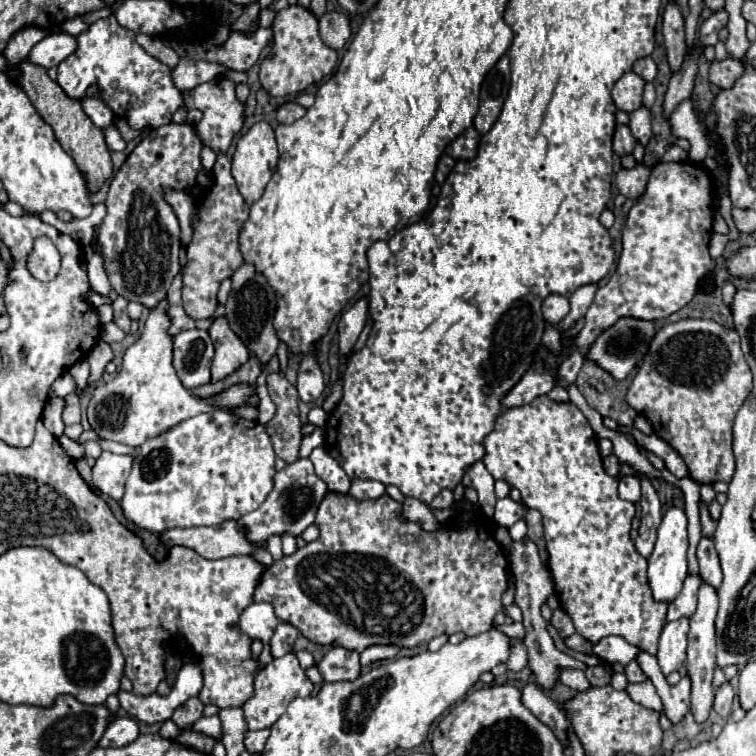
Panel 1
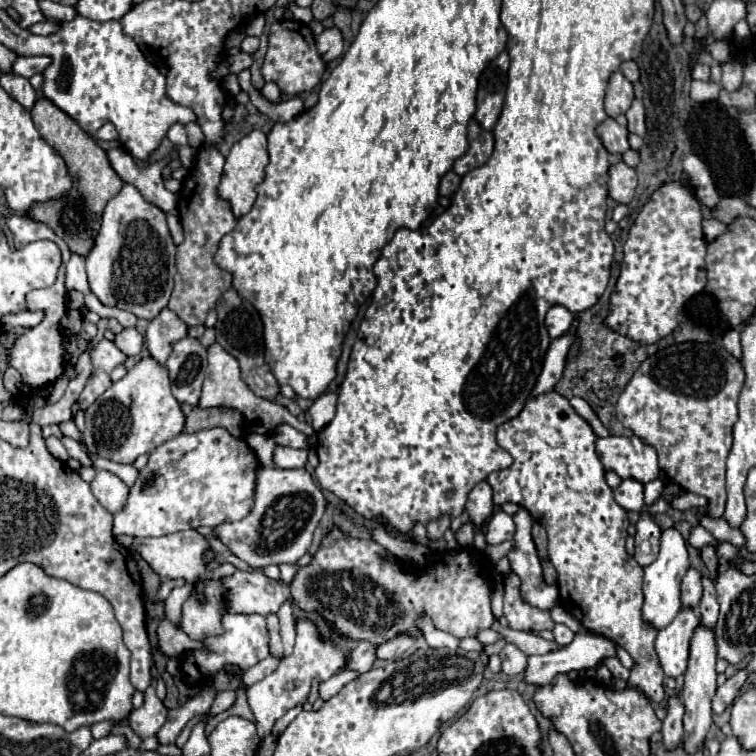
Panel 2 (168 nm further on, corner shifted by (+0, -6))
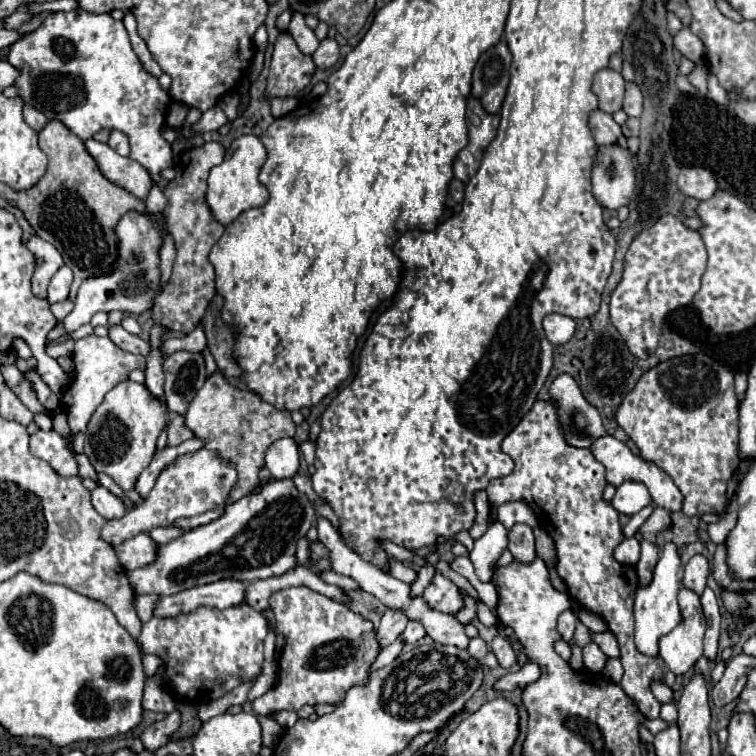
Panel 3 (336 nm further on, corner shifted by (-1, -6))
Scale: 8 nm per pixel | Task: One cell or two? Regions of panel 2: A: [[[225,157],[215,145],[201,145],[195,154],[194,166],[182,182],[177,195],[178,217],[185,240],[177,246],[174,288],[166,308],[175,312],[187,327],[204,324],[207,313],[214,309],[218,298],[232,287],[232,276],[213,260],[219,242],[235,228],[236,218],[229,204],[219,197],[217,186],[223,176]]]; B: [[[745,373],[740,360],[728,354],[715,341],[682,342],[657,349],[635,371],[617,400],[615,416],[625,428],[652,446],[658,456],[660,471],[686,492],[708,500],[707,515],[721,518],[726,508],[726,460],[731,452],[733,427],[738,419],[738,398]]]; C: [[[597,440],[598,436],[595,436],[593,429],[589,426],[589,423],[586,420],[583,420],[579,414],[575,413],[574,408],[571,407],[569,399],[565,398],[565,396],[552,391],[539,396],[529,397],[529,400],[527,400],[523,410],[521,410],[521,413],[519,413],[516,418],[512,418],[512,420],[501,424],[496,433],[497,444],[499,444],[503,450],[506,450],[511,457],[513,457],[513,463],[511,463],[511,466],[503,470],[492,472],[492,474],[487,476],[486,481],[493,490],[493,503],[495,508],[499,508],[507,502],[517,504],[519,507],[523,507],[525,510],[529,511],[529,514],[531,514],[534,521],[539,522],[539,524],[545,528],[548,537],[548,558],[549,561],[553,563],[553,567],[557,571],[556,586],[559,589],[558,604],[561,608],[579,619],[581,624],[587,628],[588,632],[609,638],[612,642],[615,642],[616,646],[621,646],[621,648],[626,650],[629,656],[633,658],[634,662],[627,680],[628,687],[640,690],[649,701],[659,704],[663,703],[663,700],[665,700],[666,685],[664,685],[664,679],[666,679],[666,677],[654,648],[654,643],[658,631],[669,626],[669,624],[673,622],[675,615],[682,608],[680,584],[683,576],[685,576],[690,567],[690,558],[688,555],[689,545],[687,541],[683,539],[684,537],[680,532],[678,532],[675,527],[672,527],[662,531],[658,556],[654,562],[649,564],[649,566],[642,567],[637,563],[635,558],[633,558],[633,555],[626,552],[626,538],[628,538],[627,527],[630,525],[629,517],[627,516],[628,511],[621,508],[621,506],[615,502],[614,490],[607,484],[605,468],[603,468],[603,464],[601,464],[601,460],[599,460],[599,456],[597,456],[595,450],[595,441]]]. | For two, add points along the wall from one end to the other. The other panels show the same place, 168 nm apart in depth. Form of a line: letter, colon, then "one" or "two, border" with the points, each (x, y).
A: one
B: one
C: two, border (644, 567), (641, 587), (643, 599), (641, 617), (645, 622), (658, 630)

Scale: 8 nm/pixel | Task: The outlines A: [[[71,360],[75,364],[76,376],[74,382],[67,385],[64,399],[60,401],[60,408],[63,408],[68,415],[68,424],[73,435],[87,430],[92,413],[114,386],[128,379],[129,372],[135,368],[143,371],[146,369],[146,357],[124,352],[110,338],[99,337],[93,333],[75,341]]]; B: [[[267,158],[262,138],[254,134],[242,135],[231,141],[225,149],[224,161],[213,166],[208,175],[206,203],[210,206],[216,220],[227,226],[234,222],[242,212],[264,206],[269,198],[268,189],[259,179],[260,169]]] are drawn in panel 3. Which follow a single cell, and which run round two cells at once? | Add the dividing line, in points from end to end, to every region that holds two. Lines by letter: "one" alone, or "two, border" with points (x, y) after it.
A: one
B: one

